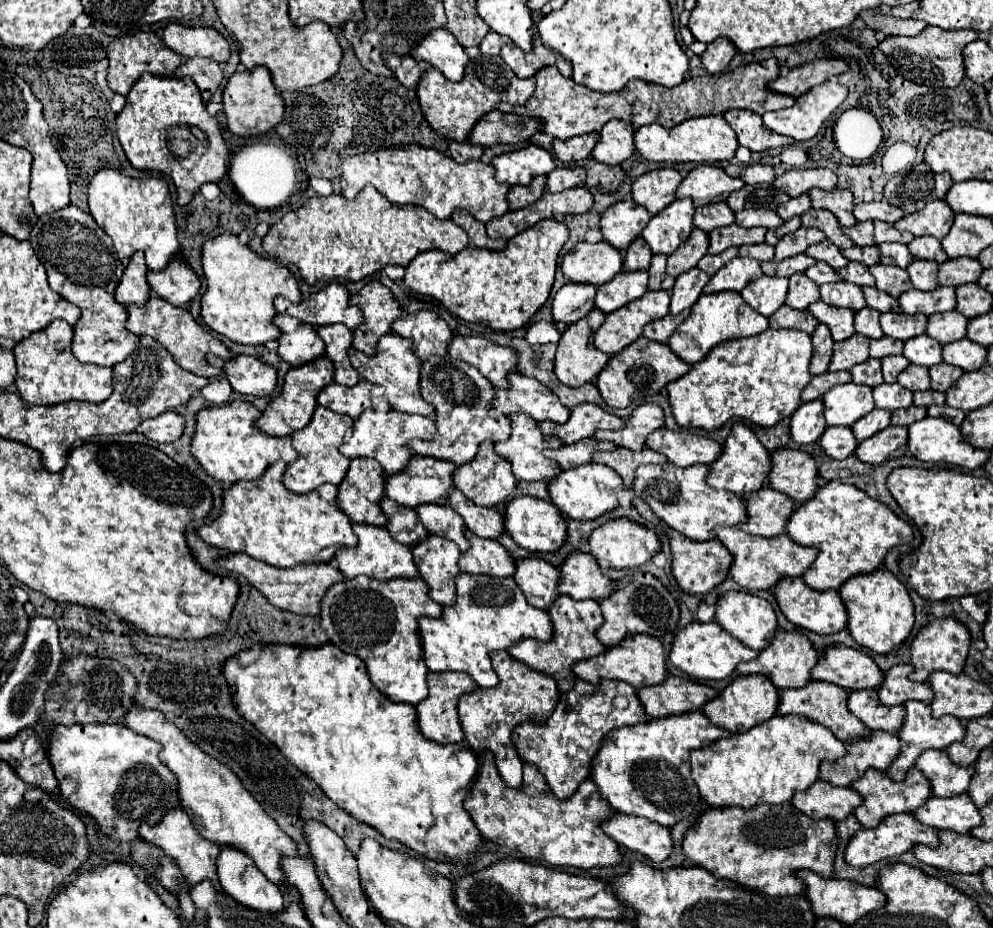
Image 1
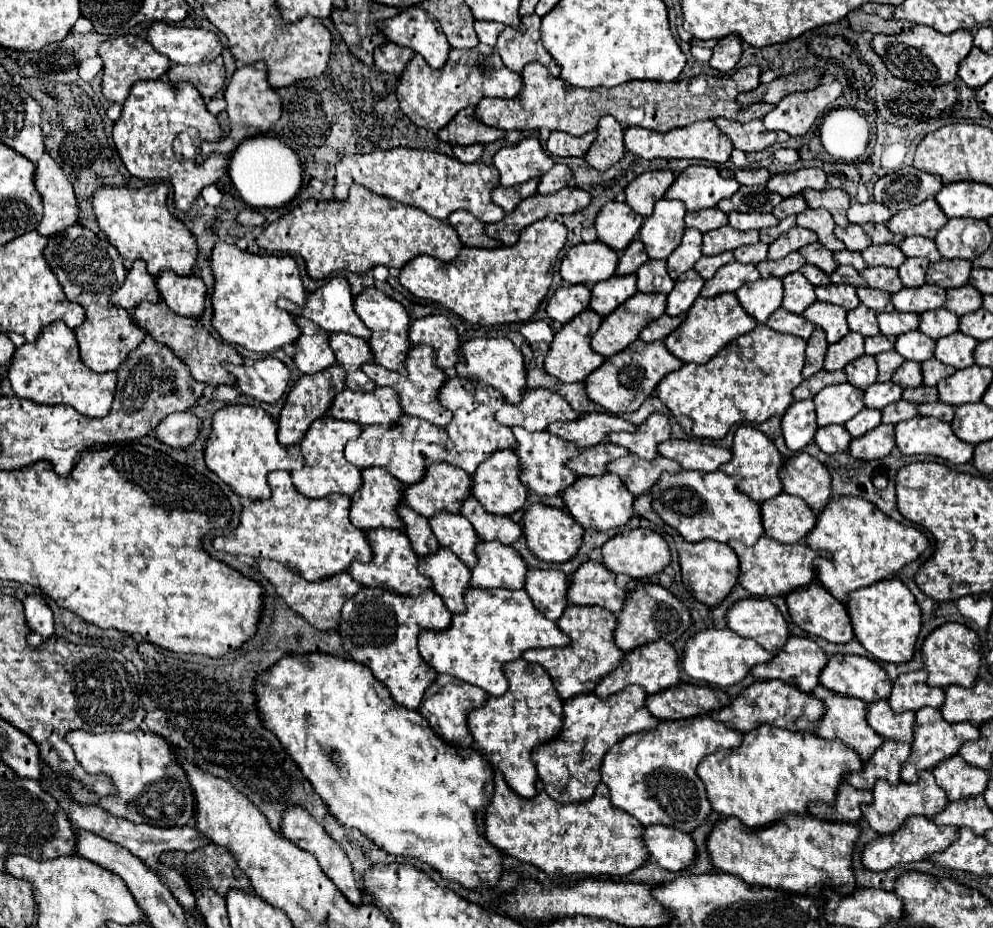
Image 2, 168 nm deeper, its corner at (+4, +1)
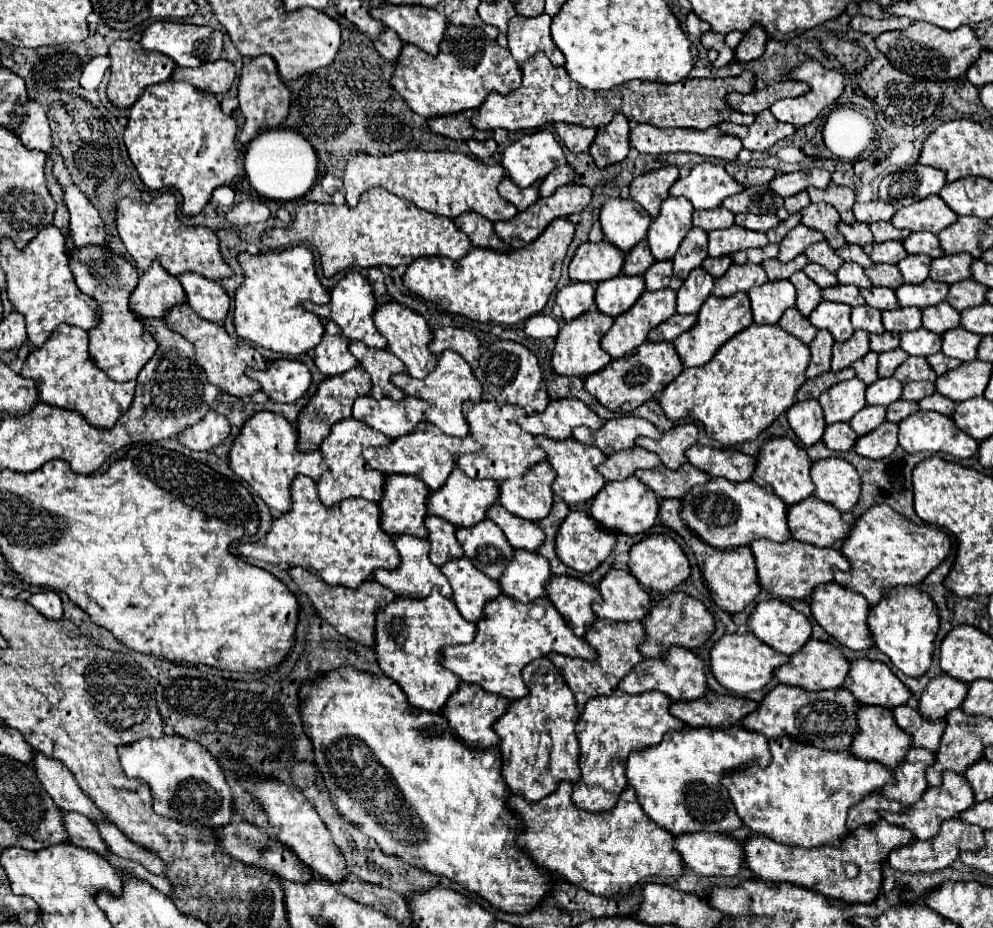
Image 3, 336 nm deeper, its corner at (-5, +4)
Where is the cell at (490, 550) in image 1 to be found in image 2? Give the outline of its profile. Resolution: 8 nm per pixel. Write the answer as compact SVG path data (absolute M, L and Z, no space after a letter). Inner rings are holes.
M480 541L476 545L476 557L478 563L470 569L470 587L524 587L524 575L528 569L522 557L510 545L502 545L500 541Z

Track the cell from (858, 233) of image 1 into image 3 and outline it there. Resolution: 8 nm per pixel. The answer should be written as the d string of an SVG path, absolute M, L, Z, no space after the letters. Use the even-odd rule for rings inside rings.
M839 222L839 232L845 236L845 240L849 244L859 244L859 246L865 246L865 244L873 244L873 234L869 230L867 224L861 224L861 222L855 222L855 224L843 224Z

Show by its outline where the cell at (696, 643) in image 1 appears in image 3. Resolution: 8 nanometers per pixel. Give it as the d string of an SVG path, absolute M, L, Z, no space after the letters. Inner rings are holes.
M751 632L725 634L711 648L711 672L713 672L713 676L717 678L717 682L723 688L727 688L735 694L749 694L749 692L761 690L773 678L773 670L783 666L785 662L789 662L789 656L783 656L783 654L775 652L771 646L761 642Z

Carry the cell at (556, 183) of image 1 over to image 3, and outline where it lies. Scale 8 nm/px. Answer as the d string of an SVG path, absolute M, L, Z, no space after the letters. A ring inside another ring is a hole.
M569 164L555 168L555 170L543 180L543 184L541 184L541 188L539 188L541 196L543 196L543 198L545 198L545 196L551 196L559 186L571 184L571 182L573 182L573 174L575 174L575 172L573 172L573 168L571 168Z

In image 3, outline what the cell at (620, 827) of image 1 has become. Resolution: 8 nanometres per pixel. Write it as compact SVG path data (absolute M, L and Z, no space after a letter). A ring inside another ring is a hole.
M681 834L675 836L675 850L701 876L737 876L745 860L743 844L727 834Z

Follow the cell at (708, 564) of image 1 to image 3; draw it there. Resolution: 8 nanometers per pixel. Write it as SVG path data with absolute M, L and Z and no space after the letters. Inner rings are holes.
M707 546L705 560L703 560L703 578L707 582L707 588L709 588L715 604L729 614L743 612L745 606L751 604L757 598L757 594L761 592L761 584L757 580L755 556L749 546L743 546L743 554L725 554L723 550Z

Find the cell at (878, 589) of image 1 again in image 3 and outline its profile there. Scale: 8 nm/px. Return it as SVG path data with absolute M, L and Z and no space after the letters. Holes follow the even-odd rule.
M899 586L887 592L887 596L869 610L869 630L873 634L875 646L889 656L891 664L905 676L923 676L933 660L935 636L939 632L939 616L935 602L919 588Z

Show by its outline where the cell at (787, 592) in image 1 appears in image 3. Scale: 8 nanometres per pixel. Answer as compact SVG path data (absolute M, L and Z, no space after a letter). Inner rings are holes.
M837 582L823 584L811 596L811 612L813 612L813 618L817 620L817 624L829 636L833 636L841 646L847 646L851 650L869 650L869 648L873 648L873 638L871 638L869 626L867 626L869 606L867 606L867 600L861 594L839 586Z

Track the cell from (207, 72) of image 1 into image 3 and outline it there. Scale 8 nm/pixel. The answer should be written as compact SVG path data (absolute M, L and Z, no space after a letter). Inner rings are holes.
M217 60L217 62L207 62L195 70L175 68L171 80L189 82L195 88L207 90L211 94L225 94L235 80L235 66L229 60Z

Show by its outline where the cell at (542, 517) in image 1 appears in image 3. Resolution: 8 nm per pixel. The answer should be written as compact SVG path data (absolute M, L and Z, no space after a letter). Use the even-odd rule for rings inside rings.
M571 512L559 532L557 532L557 542L555 542L555 552L561 558L563 564L567 564L569 568L573 568L579 574L591 574L599 564L603 564L609 554L613 552L617 544L617 536L611 534L609 530L603 530L603 526L599 526L599 522L595 522L587 512Z

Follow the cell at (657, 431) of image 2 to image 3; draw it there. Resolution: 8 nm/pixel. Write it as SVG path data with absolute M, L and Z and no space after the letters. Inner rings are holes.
M679 424L663 434L661 440L651 440L651 438L639 438L639 448L655 452L661 462L669 470L677 470L687 462L685 450L697 444L697 426L695 424Z

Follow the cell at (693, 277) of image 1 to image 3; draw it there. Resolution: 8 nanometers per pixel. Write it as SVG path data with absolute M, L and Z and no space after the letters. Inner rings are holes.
M695 268L683 286L677 290L677 312L679 314L697 314L707 296L713 288L713 276L703 270Z

